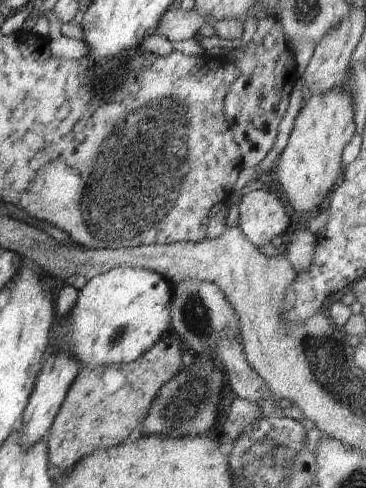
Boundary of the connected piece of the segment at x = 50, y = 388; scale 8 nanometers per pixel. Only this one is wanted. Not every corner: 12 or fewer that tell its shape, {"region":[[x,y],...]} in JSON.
{"region":[[146,267],[70,282],[21,443],[48,437],[82,367],[131,363],[172,331]]}

